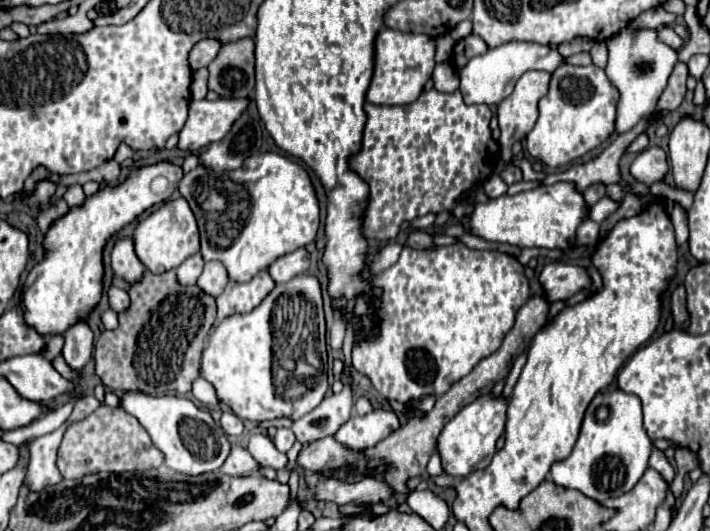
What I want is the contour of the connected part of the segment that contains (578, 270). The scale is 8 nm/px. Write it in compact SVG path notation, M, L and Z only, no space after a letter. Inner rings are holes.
M551 262L539 276L543 296L547 302L569 300L573 294L589 286L589 274L585 268L569 262Z

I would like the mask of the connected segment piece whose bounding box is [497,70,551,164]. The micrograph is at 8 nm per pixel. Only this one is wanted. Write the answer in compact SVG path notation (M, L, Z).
M529 70L525 72L511 96L507 96L497 108L497 120L501 130L501 158L505 164L511 164L514 154L511 146L523 140L537 122L537 104L547 94L549 72Z

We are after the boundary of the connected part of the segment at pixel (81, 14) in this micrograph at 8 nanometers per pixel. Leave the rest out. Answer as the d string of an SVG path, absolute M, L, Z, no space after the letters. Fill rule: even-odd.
M81 8L75 16L67 16L63 20L49 20L43 22L37 32L39 34L81 34L85 30L91 30L93 22L87 18L87 10Z

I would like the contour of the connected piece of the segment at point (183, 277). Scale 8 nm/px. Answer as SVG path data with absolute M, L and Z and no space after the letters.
M193 254L189 256L179 268L177 268L177 280L183 284L183 286L191 286L197 282L197 278L201 276L201 270L203 270L203 256L201 254Z

